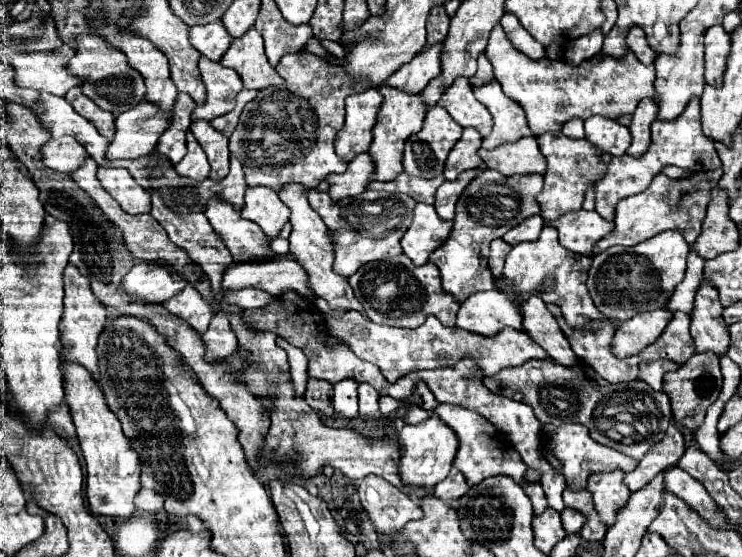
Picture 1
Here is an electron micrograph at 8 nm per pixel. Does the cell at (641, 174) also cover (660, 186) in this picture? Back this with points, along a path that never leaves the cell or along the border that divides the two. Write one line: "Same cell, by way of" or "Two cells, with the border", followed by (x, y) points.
Two cells, with the border (614, 222), (617, 203), (625, 197), (641, 193), (651, 184), (652, 178), (656, 174), (662, 173)

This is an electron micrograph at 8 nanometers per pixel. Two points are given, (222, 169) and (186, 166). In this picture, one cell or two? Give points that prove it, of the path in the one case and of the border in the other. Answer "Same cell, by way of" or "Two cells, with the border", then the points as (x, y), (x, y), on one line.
Two cells, with the border (190, 130), (209, 160), (210, 173), (208, 178)

